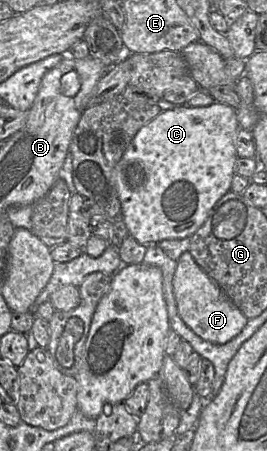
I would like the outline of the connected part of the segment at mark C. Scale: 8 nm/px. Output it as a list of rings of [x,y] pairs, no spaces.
[[[215,102],[209,106],[178,105],[159,113],[135,135],[114,168],[114,180],[129,234],[144,245],[191,237],[214,205],[231,190],[238,158],[235,137],[241,128],[236,109]]]

